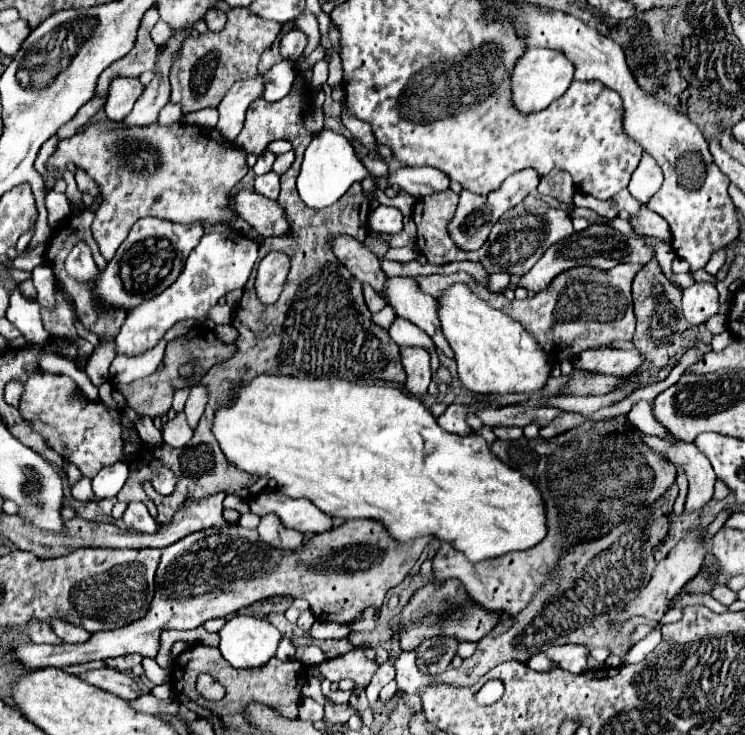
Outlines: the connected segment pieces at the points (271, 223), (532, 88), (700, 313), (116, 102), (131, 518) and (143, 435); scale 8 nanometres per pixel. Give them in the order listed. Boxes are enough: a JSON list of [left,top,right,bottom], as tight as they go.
[[232,189,292,237],[512,47,574,113],[682,283,718,325],[104,77,144,121],[122,501,158,533],[136,417,164,447]]

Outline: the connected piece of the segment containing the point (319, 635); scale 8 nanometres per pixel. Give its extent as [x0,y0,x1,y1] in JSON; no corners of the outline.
[310,621,350,639]

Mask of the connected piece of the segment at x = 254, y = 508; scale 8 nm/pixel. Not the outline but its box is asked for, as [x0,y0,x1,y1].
[250,487,334,533]

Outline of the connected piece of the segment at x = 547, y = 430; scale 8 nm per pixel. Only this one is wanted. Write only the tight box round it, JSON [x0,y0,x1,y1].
[540,411,586,437]

